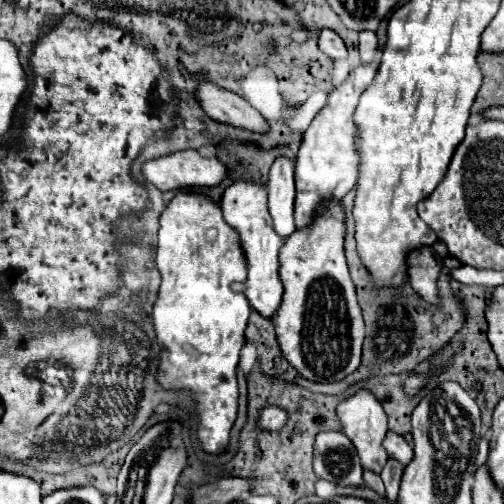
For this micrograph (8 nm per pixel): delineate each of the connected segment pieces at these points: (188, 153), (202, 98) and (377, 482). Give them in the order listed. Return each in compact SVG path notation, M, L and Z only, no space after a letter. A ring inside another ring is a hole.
M182 150L144 162L142 176L146 182L166 192L190 186L218 186L224 170L218 158L206 158L198 150Z
M204 80L196 88L196 98L202 106L202 110L218 120L218 122L228 122L234 126L242 126L254 132L266 132L268 124L262 118L262 114L252 108L242 96L234 94L232 90L220 88L218 84Z
M364 470L364 482L366 482L370 488L374 488L376 492L384 494L384 482L382 482L380 476L376 476L376 472L368 472L368 470Z

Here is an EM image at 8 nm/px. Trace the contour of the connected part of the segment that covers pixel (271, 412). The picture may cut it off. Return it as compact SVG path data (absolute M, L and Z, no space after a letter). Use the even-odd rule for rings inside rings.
M268 404L260 410L256 426L264 432L276 432L284 428L286 422L288 422L288 412L284 412L284 408L276 408L276 404Z

